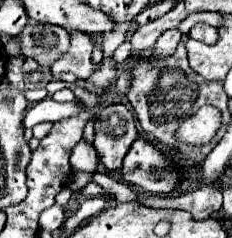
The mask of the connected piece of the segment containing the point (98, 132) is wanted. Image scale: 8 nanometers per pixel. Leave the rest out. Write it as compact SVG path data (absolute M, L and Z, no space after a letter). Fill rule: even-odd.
M123 104L101 108L95 118L95 140L99 160L107 170L119 170L125 154L137 138L135 118Z

